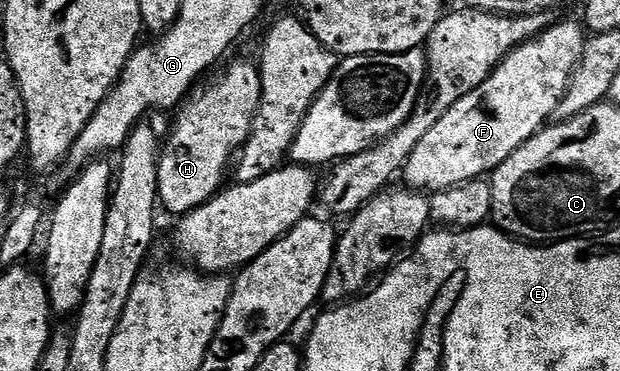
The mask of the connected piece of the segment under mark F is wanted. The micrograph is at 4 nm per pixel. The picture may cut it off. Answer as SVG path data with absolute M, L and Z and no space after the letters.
M570 20L563 24L551 24L550 28L540 33L536 39L529 40L508 53L492 75L484 78L484 82L480 82L480 86L472 90L472 94L464 94L464 98L460 98L460 102L456 102L456 106L452 106L452 110L448 110L448 114L444 114L444 118L440 118L440 122L436 122L436 126L428 130L428 134L424 134L420 146L412 150L410 161L404 169L404 177L406 176L410 183L407 185L423 194L433 194L446 188L455 188L469 180L485 177L496 171L516 149L524 146L528 138L547 127L556 106L560 104L570 85L570 75L576 70L588 39L583 25L578 24L573 24Z

